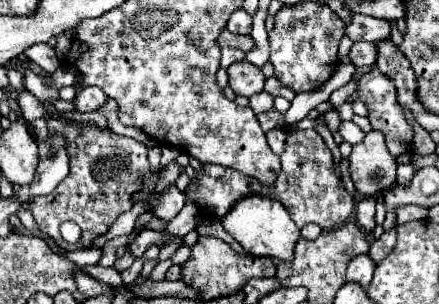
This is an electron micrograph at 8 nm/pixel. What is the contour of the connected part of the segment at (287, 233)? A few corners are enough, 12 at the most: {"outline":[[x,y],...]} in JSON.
{"outline":[[247,195],[221,219],[247,253],[293,259],[299,227],[279,201]]}

